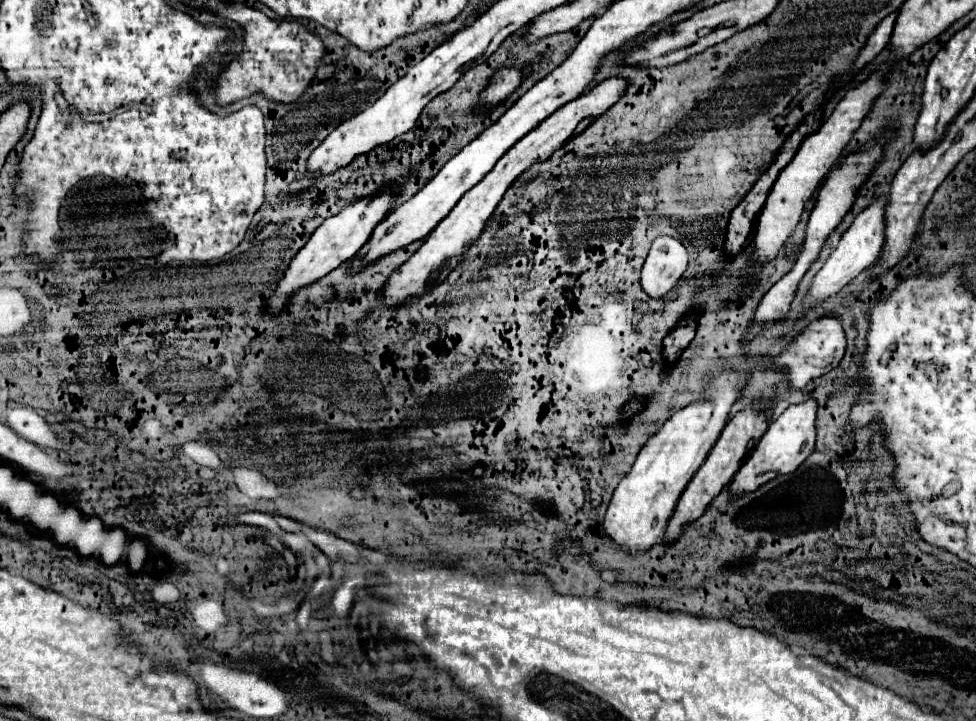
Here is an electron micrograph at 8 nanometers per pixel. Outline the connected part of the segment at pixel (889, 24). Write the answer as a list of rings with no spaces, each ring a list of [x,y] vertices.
[[[892,13],[892,15],[888,15],[886,19],[882,19],[882,23],[876,27],[876,31],[870,35],[870,39],[868,39],[868,45],[862,49],[862,53],[858,55],[858,59],[856,59],[856,71],[858,69],[862,69],[866,63],[870,63],[884,47],[886,47],[886,43],[890,41],[890,35],[892,35],[892,29],[894,29],[894,21],[896,21],[896,15],[898,13]]]

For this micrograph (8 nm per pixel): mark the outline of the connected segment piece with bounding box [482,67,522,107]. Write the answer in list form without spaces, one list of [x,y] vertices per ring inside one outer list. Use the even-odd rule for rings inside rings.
[[[516,67],[500,69],[500,71],[494,75],[490,87],[482,93],[482,99],[484,99],[490,107],[494,107],[498,101],[502,101],[504,97],[508,97],[508,95],[520,85],[520,81],[522,81],[522,75],[520,75],[520,71],[518,71]]]

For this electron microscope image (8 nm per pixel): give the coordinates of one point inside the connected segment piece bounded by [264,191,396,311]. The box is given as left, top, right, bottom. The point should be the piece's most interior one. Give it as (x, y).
(338, 238)

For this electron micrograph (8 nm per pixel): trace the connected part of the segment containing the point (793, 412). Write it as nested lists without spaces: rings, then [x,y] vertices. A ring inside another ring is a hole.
[[[810,399],[800,405],[790,405],[776,421],[770,423],[764,437],[756,445],[754,453],[740,467],[740,471],[734,475],[732,483],[728,485],[730,493],[732,495],[750,493],[750,491],[756,491],[756,487],[768,483],[770,479],[774,479],[778,475],[794,473],[804,463],[804,459],[814,451],[814,439],[816,439],[814,419],[816,419],[816,401]]]

